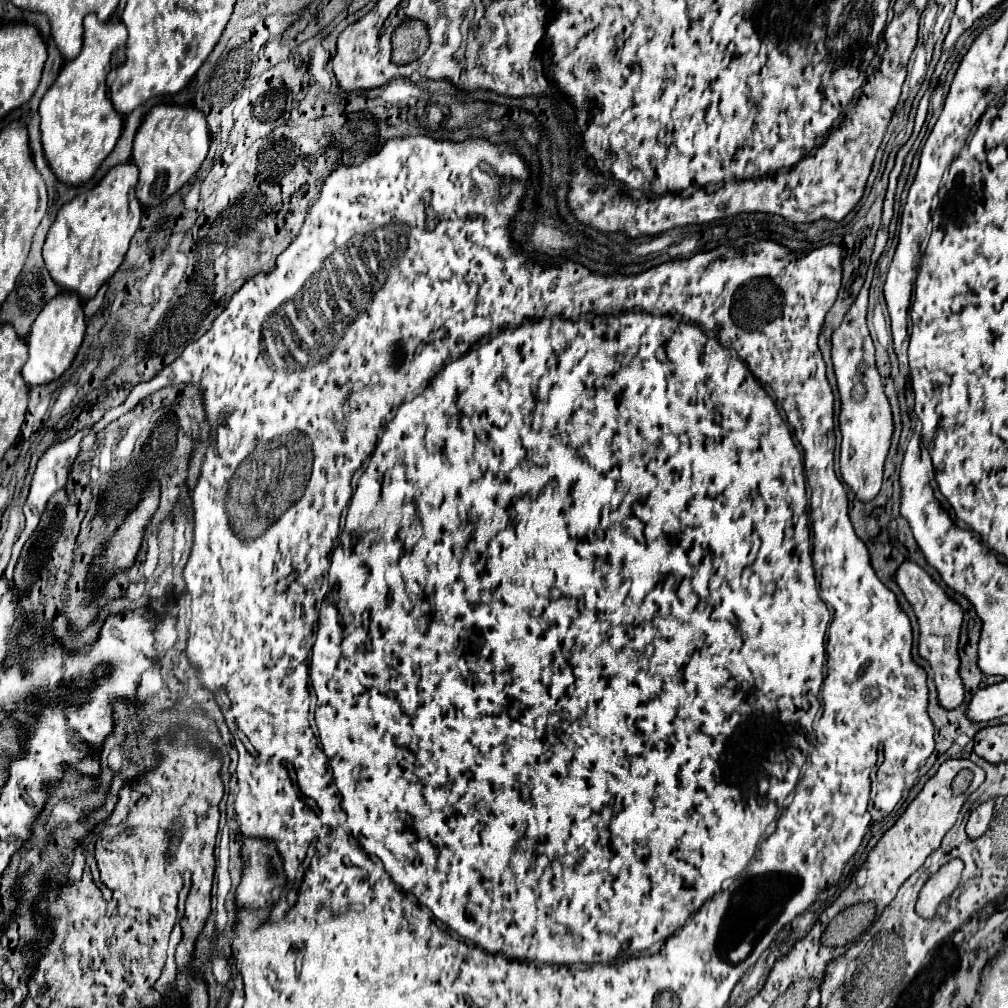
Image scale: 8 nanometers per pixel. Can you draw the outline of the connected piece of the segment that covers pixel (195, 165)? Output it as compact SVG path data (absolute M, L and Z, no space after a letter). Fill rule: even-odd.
M177 104L153 106L133 142L133 160L139 168L139 182L135 188L139 202L147 208L159 206L177 190L181 190L201 168L209 150L209 140L209 128L199 108Z

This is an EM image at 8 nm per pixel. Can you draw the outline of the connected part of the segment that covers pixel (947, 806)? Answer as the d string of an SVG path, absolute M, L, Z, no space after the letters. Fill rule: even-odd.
M963 758L945 760L939 766L939 770L935 772L935 776L931 776L927 780L923 790L915 798L915 802L911 802L907 806L907 810L899 816L899 820L881 836L881 840L869 852L869 858L863 864L863 868L865 868L865 882L863 882L861 890L853 892L855 894L853 902L873 900L873 902L877 902L877 914L879 914L895 898L899 886L917 870L917 866L923 864L927 860L927 856L941 846L941 840L947 834L947 830L955 824L961 806L965 804L969 794L975 792L983 784L983 780L985 780L985 772L975 762L963 760ZM961 768L971 768L973 770L973 782L967 788L967 792L955 796L953 790L951 790L951 780L955 778L955 774Z

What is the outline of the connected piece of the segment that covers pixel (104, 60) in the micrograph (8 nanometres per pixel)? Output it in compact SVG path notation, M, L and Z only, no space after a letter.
M87 14L81 54L63 66L61 74L41 100L39 114L43 152L55 176L65 184L85 184L121 136L123 116L109 100L107 74L111 70L111 54L125 42L127 30L121 22L99 22L95 14Z

